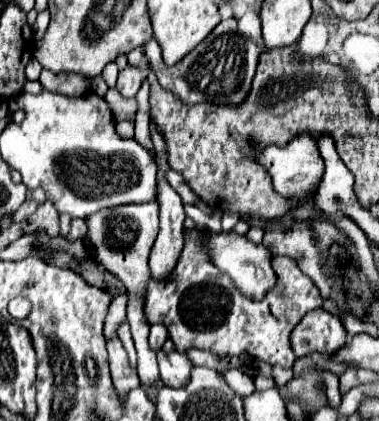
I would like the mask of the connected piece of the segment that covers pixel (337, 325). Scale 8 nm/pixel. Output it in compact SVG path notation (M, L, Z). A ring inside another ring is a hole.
M313 309L305 313L289 339L297 357L311 355L315 351L321 355L331 355L345 345L347 331L337 315L325 309Z

